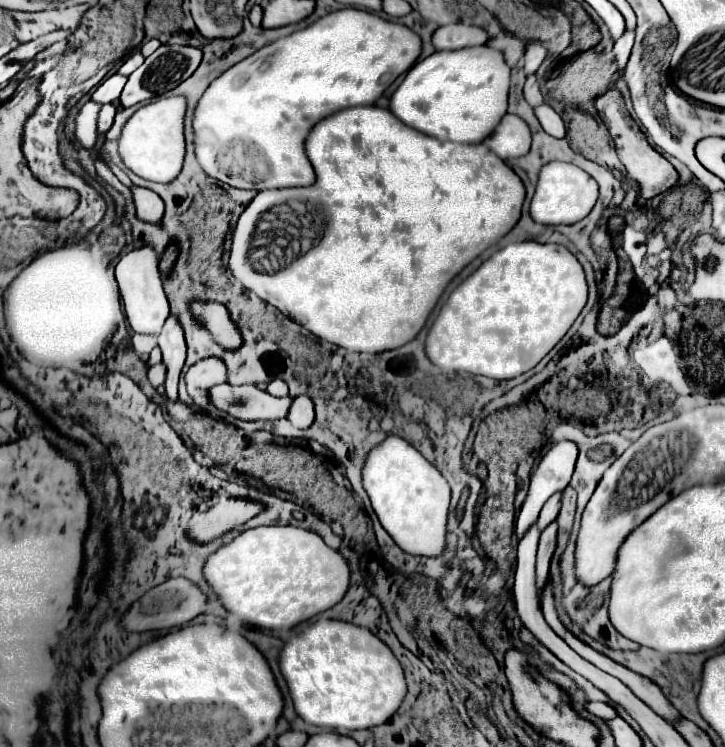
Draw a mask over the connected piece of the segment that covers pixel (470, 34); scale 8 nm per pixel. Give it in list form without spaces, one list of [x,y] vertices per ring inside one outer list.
[[[443,25],[433,33],[433,45],[435,49],[463,49],[473,45],[485,45],[487,43],[487,31],[473,25]]]

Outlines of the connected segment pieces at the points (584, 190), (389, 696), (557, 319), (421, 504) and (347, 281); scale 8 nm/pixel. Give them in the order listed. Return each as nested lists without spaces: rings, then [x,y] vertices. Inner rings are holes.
[[[551,161],[543,165],[539,173],[539,183],[535,189],[535,197],[531,201],[531,217],[543,225],[561,225],[561,223],[571,225],[575,221],[585,219],[591,213],[591,209],[597,203],[597,197],[599,197],[599,187],[589,173],[585,173],[573,163]]]
[[[317,619],[313,625],[301,625],[299,633],[285,641],[285,647],[281,649],[281,671],[289,683],[289,691],[299,717],[329,731],[353,731],[383,725],[393,717],[407,695],[405,669],[401,667],[391,647],[369,629],[347,621]]]
[[[511,243],[493,253],[471,273],[447,299],[427,337],[429,359],[445,371],[513,379],[533,369],[571,329],[587,303],[589,287],[577,257],[563,245],[553,243]]]
[[[387,437],[381,445],[377,445],[363,467],[363,487],[369,493],[371,505],[383,525],[383,529],[393,537],[393,541],[409,555],[419,557],[439,557],[447,545],[447,517],[449,517],[449,501],[451,487],[443,475],[439,475],[437,467],[431,465],[411,443],[401,437]]]
[[[377,105],[349,107],[325,117],[311,129],[305,149],[315,169],[317,183],[311,187],[267,189],[257,193],[237,221],[229,267],[245,287],[277,307],[291,321],[351,351],[381,353],[403,347],[415,339],[449,281],[475,257],[505,237],[521,219],[525,185],[519,175],[483,147],[483,143],[463,145],[439,141],[407,127],[389,109]],[[303,196],[307,201],[323,205],[329,221],[319,247],[311,247],[301,255],[293,263],[293,269],[283,269],[275,275],[259,275],[253,271],[251,263],[247,263],[247,249],[259,215],[275,203],[287,203],[289,199],[303,199]]]

